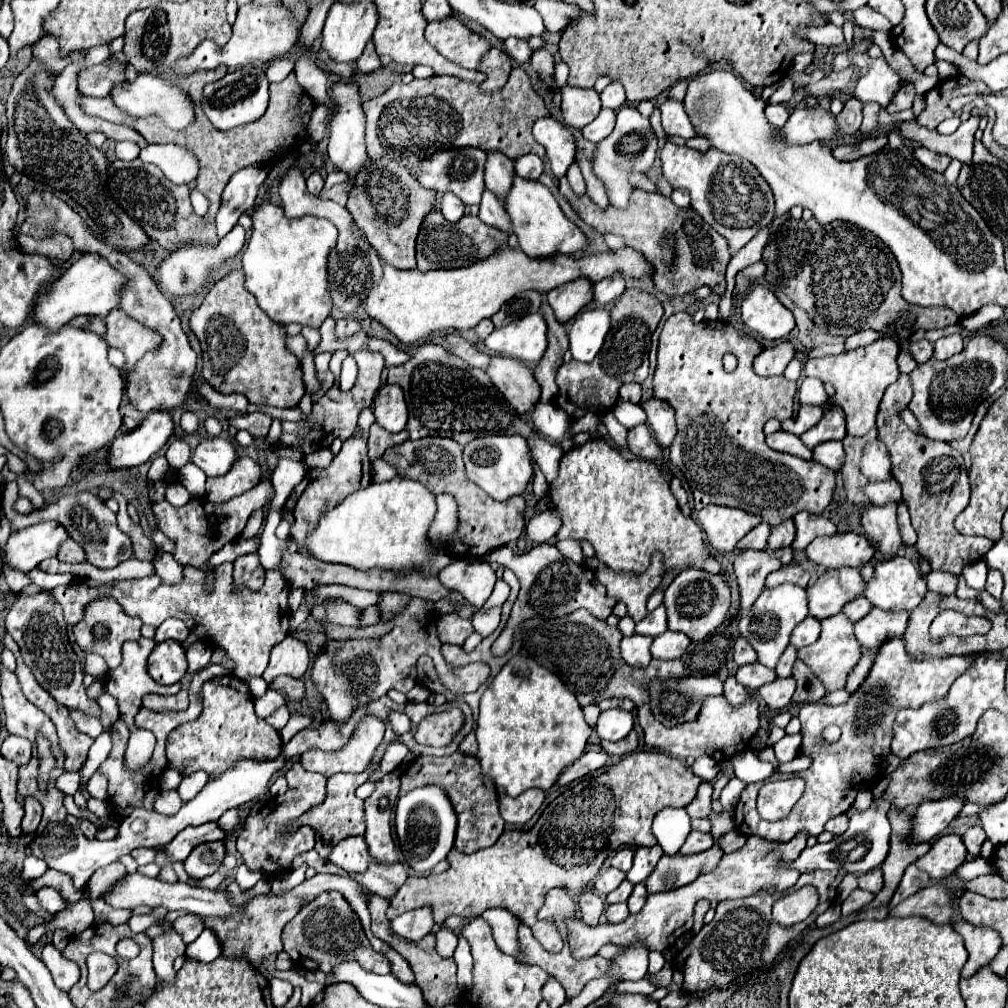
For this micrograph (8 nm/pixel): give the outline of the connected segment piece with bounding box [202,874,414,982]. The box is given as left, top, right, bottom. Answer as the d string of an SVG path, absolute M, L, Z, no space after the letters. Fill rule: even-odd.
M316 874L314 878L310 880L304 880L302 884L294 886L292 890L288 892L282 892L282 894L274 894L272 890L268 894L258 894L254 898L250 898L246 904L244 904L244 916L228 916L228 920L216 920L216 916L212 918L202 918L204 920L204 926L206 928L212 928L220 942L224 944L224 956L242 956L246 962L250 962L254 968L258 964L262 964L262 960L270 954L278 954L282 950L282 940L280 940L280 934L282 934L282 928L298 914L298 910L308 904L310 900L314 900L320 892L328 892L328 890L338 890L344 894L344 898L348 900L348 904L352 906L352 910L358 914L360 922L362 922L362 928L372 944L372 948L380 954L384 954L388 958L388 962L392 962L392 974L400 980L406 980L406 982L414 982L414 974L408 966L408 962L396 952L392 950L386 942L378 940L372 932L370 932L370 912L368 912L368 904L366 904L366 894L362 890L362 886L352 880L350 876L336 876L336 874Z

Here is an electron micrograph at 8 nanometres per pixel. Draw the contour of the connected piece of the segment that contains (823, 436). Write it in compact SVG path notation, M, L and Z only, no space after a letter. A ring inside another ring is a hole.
M828 406L824 410L822 420L816 426L812 426L808 432L804 432L800 438L812 450L814 446L828 440L844 440L844 436L846 436L844 410L840 406Z

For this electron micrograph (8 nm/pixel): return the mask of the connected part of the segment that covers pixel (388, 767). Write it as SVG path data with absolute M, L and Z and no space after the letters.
M392 742L392 744L388 744L388 748L386 748L386 754L382 756L382 760L380 760L380 764L376 766L376 770L370 774L370 778L368 780L380 780L384 774L390 774L394 768L398 768L400 766L400 762L402 762L402 758L408 754L408 748L402 744L402 742Z

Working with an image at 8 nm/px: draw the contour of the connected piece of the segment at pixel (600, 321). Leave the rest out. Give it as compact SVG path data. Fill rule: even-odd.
M586 308L582 310L570 328L570 352L578 362L592 362L600 352L604 338L610 330L610 310Z

